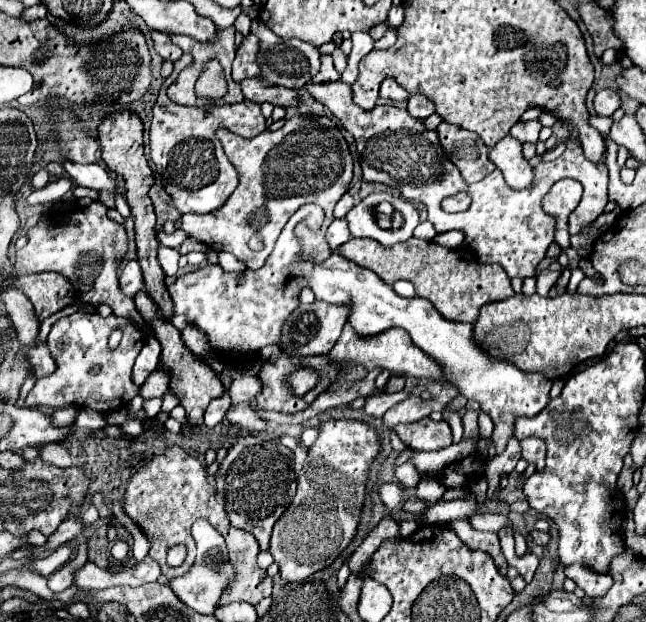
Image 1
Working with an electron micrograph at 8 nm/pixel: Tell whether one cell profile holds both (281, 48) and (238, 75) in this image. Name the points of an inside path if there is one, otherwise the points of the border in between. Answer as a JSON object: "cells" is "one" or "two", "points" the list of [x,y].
{"cells":"two","points":[[250,32],[253,32],[260,39],[261,42],[258,54],[258,62],[261,68],[260,78]]}

